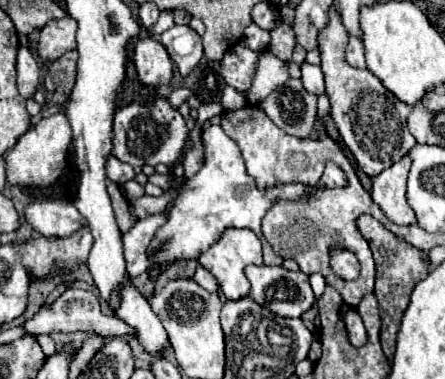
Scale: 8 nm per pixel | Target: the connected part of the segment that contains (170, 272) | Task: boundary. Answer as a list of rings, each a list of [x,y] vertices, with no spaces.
[[[174,262],[172,266],[168,266],[168,270],[164,270],[164,274],[160,274],[160,278],[156,280],[154,290],[160,292],[170,280],[178,280],[178,278],[192,278],[196,272],[196,264],[198,262]]]

